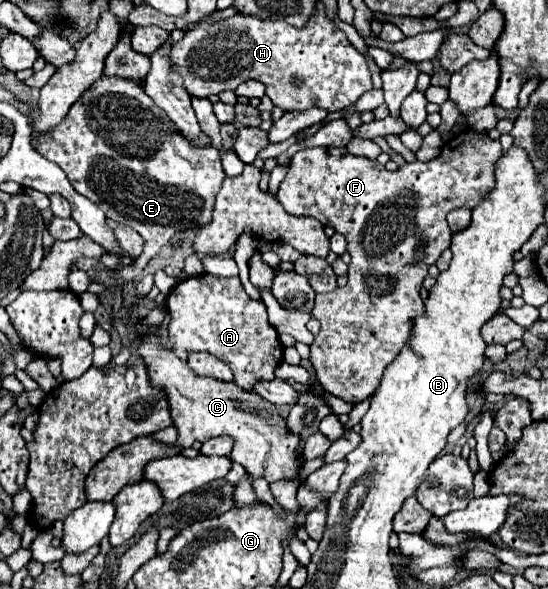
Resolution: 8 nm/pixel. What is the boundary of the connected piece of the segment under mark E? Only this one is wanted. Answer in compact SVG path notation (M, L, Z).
M101 76L83 96L71 106L63 122L41 138L39 154L47 160L53 160L67 174L71 186L95 202L107 218L131 226L137 230L145 242L143 252L133 266L116 270L116 276L122 279L138 280L149 260L165 246L177 232L183 232L191 226L205 226L211 222L215 194L221 188L225 178L219 150L195 148L191 146L169 122L163 110L145 94L143 86L135 80L125 80L117 76Z

